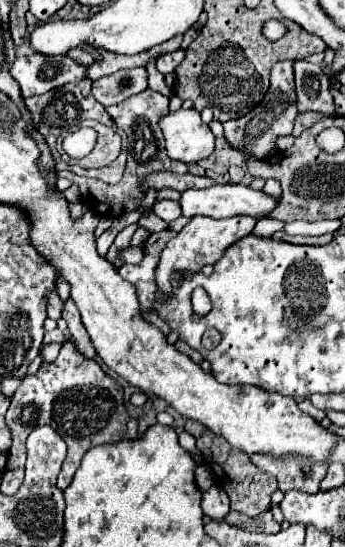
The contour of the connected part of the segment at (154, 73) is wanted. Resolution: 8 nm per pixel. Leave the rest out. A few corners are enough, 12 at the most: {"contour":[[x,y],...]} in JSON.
{"contour":[[156,59],[146,66],[148,86],[164,96],[174,95],[165,83],[164,75],[156,69]]}

